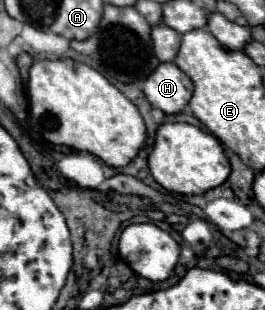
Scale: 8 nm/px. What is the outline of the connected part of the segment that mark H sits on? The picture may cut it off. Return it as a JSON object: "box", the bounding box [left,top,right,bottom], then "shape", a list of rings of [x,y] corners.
{"box":[144,61,192,115],"shape":[[[172,61],[160,63],[144,81],[144,95],[152,107],[166,115],[178,113],[186,107],[192,95],[192,81]]]}

